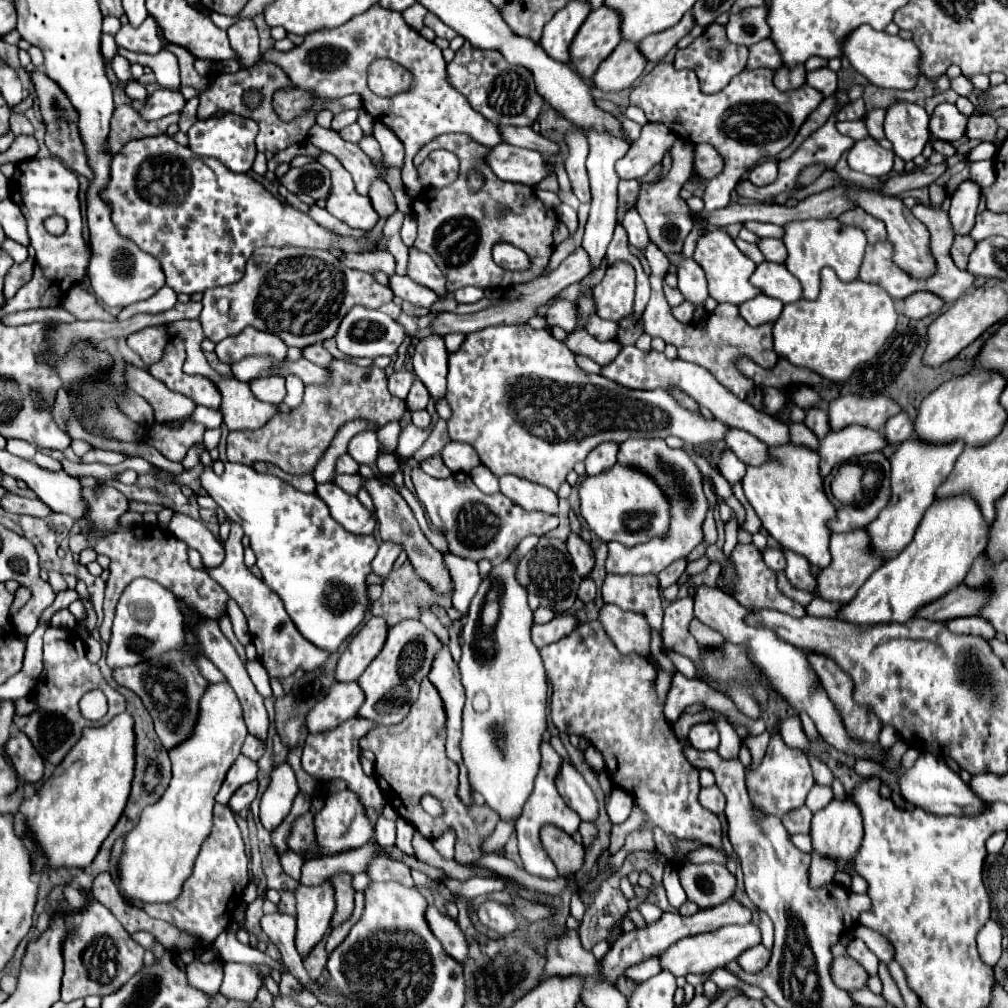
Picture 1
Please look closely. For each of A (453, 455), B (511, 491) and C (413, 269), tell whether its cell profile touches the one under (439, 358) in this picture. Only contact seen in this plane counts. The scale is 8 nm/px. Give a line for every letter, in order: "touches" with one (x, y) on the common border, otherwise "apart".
A: apart
B: apart
C: apart

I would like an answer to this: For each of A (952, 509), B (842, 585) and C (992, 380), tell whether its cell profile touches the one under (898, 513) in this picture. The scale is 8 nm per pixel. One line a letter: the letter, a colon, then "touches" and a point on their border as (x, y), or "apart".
A: touches (914, 533)
B: touches (869, 546)
C: touches (939, 444)

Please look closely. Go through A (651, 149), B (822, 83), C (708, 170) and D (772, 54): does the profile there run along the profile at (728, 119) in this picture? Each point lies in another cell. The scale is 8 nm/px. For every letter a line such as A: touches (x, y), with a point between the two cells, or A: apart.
A: touches (664, 125)
B: touches (816, 89)
C: touches (718, 153)
D: touches (761, 67)

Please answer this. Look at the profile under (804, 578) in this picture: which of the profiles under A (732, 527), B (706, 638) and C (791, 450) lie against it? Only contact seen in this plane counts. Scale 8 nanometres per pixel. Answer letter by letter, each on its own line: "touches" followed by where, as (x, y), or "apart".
A: apart
B: apart
C: touches (798, 553)

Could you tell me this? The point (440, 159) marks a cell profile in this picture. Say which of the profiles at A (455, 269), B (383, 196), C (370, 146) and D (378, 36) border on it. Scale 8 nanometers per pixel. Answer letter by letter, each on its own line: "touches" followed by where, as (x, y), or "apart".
A: touches (448, 151)
B: apart
C: apart
D: touches (418, 178)

